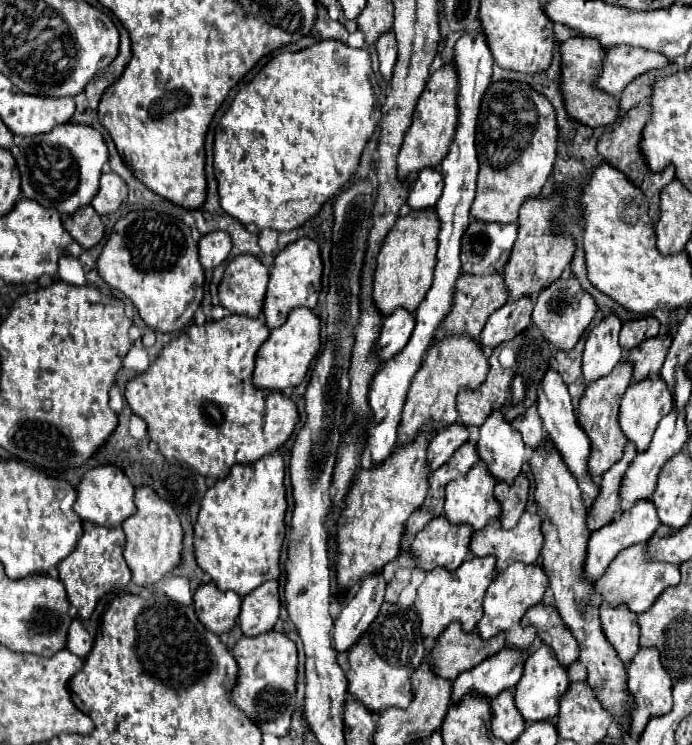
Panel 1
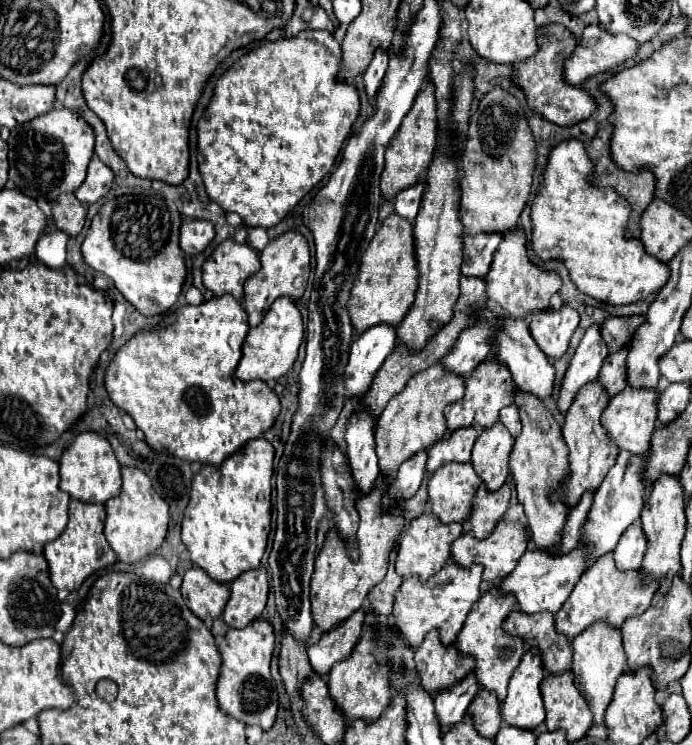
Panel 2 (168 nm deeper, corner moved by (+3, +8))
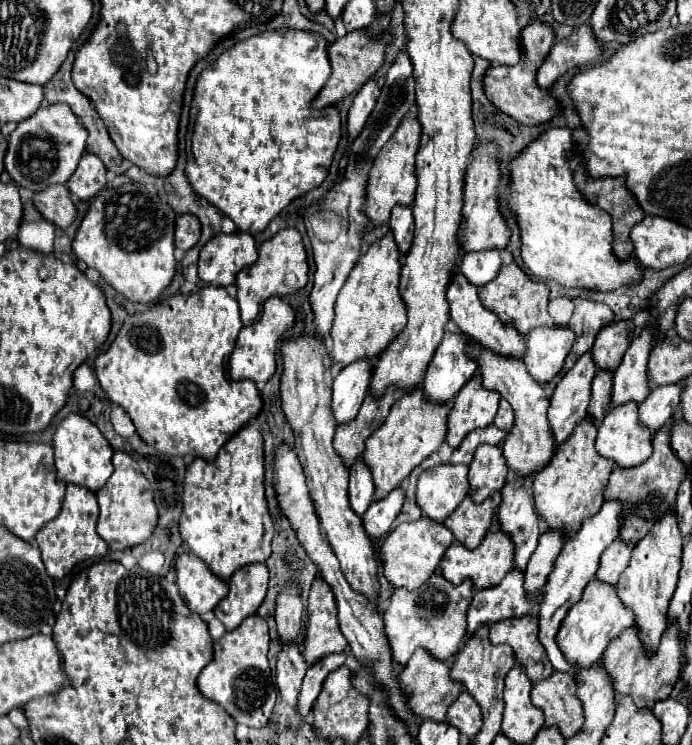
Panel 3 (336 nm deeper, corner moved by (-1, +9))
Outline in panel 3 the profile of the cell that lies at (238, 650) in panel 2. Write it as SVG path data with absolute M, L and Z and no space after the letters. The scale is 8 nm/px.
M252 614L236 630L226 632L214 642L214 660L198 676L200 692L218 702L238 724L246 724L250 728L264 728L268 724L278 698L278 688L268 664L268 648L268 624L262 616Z

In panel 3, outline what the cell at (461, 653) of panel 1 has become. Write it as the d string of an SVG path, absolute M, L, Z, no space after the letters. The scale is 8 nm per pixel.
M418 648L414 652L414 656L410 658L410 662L406 664L404 672L402 672L402 684L406 684L406 688L410 688L410 692L414 692L414 712L418 712L418 716L426 718L434 718L434 720L446 720L446 710L448 706L456 700L456 696L464 690L462 684L458 684L456 680L450 678L450 664L446 660L434 660L434 656L426 650L426 648Z

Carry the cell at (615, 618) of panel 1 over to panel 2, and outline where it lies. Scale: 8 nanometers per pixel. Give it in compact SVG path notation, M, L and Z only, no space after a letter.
M594 623L592 627L588 627L584 633L580 633L574 641L572 641L572 673L574 673L574 683L578 685L578 689L584 693L584 699L590 705L590 711L594 715L594 725L604 723L604 713L612 701L612 693L614 693L614 685L618 681L618 677L622 675L622 671L626 669L626 655L622 649L622 637L620 637L620 629L608 629L606 623Z

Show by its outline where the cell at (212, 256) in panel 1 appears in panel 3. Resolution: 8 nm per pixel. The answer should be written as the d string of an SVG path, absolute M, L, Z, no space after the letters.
M184 214L176 220L176 248L190 250L200 238L200 220L192 214Z

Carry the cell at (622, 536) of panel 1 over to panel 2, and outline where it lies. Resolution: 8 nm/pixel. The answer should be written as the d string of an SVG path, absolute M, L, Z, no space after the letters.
M576 547L574 551L570 551L568 555L562 557L550 557L538 549L528 549L514 573L510 573L506 579L502 579L498 591L502 595L514 595L516 603L518 603L518 611L522 613L538 613L538 611L550 611L550 613L558 613L558 609L564 605L564 601L568 599L568 595L572 593L574 585L578 583L580 575L586 569L586 551L582 551L580 547Z

